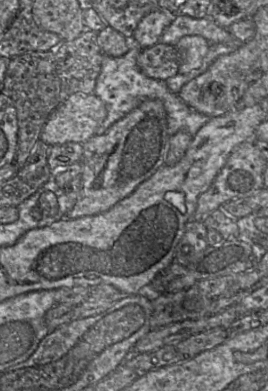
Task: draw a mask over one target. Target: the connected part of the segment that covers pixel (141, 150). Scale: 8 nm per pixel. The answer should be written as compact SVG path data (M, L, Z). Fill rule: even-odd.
M148 99L113 123L105 133L102 135L95 134L82 143L80 191L66 218L75 219L105 212L130 195L140 183L148 179L158 168L164 165L168 151L168 140L167 114L164 104L159 99Z

